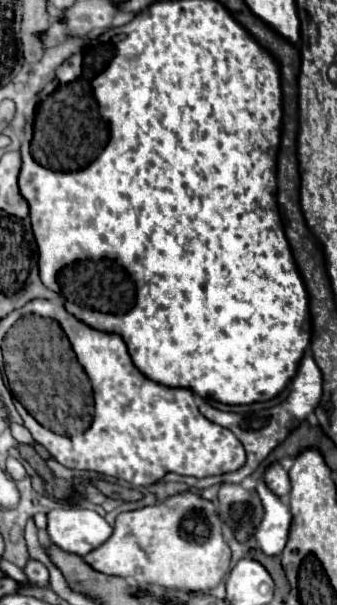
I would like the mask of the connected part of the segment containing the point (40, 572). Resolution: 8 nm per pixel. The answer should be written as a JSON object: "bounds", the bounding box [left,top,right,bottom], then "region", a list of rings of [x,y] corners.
{"bounds":[24,560,48,588],"region":[[[28,560],[26,566],[24,566],[24,574],[28,576],[30,582],[34,582],[36,586],[40,588],[46,588],[48,586],[48,570],[44,564],[40,564],[38,560]]]}

